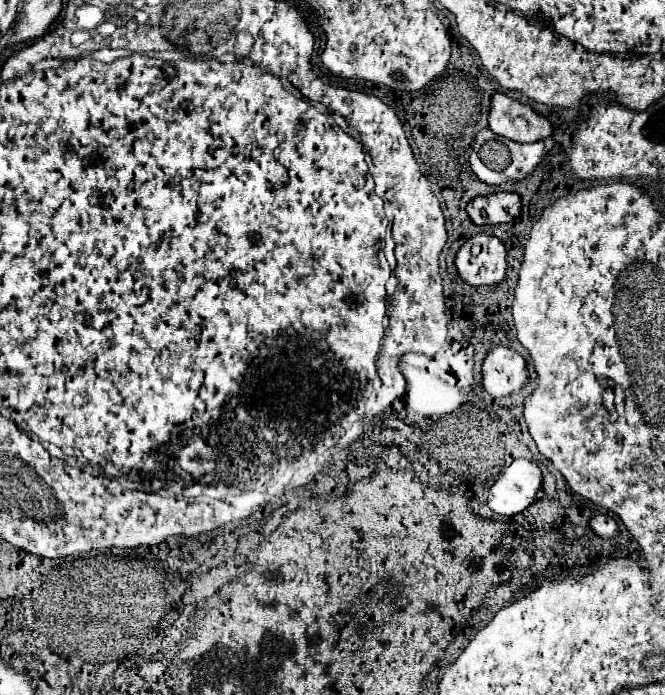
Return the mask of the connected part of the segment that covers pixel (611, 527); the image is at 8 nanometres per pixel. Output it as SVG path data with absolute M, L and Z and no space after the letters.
M603 514L593 516L591 522L589 522L589 526L591 526L591 530L593 530L597 536L601 536L601 538L611 538L611 536L615 536L615 534L619 532L617 522L615 522L611 516L603 516Z

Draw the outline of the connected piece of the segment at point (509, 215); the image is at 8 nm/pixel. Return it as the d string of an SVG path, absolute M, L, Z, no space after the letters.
M511 192L477 196L467 204L467 214L477 226L507 224L521 214L521 200Z

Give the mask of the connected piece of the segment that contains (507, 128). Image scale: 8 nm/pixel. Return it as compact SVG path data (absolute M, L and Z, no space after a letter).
M497 92L491 102L489 128L513 142L537 142L553 136L553 126L547 118L535 114L529 106Z

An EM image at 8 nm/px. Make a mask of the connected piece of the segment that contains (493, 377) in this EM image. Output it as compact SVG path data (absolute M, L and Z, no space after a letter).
M495 346L483 360L483 388L497 398L511 396L529 382L527 362L507 346Z

